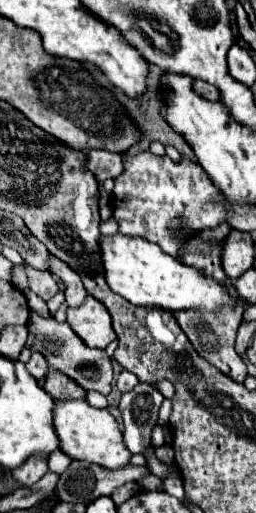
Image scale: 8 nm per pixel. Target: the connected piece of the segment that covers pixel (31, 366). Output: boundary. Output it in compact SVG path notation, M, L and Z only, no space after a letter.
M32 351L32 357L30 357L30 361L26 363L26 369L28 369L28 373L30 373L32 377L38 379L38 383L42 383L44 377L46 377L46 373L48 373L48 363L44 361L44 355L42 355L42 353Z

